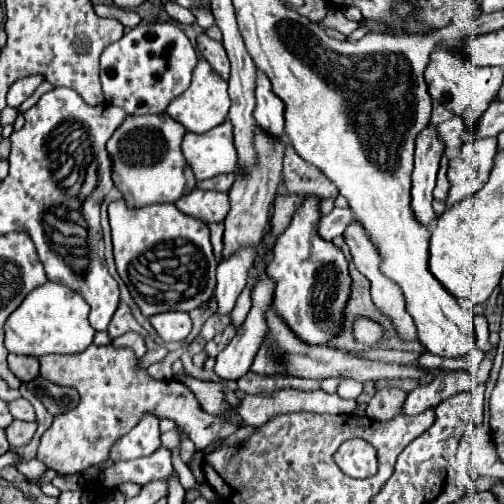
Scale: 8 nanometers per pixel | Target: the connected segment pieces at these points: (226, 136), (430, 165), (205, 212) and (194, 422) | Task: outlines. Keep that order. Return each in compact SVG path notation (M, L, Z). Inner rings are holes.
M224 121L202 135L186 133L182 153L192 167L196 181L204 181L220 173L232 173L238 167L230 121Z
M428 125L416 139L414 153L414 171L412 171L412 215L418 223L430 227L436 219L432 209L432 189L436 183L438 163L444 151L444 143L436 137L434 125Z
M192 189L174 203L182 213L202 219L204 223L220 223L228 213L228 193Z
M90 345L76 355L44 355L40 357L40 375L52 383L74 387L80 393L80 405L74 411L58 415L52 427L42 435L38 459L58 475L82 473L84 469L108 461L112 445L140 423L144 415L172 419L196 449L204 449L212 439L226 439L238 427L208 415L200 409L194 393L176 379L152 379L138 365L138 357L128 347Z

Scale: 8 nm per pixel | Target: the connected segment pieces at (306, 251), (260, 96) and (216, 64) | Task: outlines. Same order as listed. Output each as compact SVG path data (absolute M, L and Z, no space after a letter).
M310 197L274 245L266 275L274 281L272 307L290 331L306 345L328 345L342 333L344 309L350 299L348 261L334 243L318 239L318 199Z
M258 71L258 91L256 91L256 109L254 117L258 127L270 135L280 139L284 135L284 107L282 101L274 95L270 81Z
M206 33L198 35L196 43L198 43L198 49L200 49L202 57L212 65L212 69L214 69L222 79L228 81L228 79L230 79L230 63L228 63L228 57L226 57L226 51L224 51L222 43L210 39Z

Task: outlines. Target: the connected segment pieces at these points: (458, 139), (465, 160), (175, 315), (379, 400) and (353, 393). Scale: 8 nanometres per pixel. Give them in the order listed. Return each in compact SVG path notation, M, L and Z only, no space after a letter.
M452 117L452 119L444 121L444 123L440 123L436 131L440 131L438 135L446 143L446 149L458 149L462 145L462 133L466 131L466 127L464 127L462 119Z
M476 139L466 141L460 151L448 163L450 191L446 197L446 207L472 197L488 179L494 165L496 139Z
M178 311L154 315L154 317L150 317L150 323L164 341L184 341L188 337L188 333L192 331L190 315L178 313Z
M380 389L366 407L366 415L372 419L394 419L402 413L406 393L402 389Z
M340 383L338 395L342 399L356 399L362 393L362 383Z

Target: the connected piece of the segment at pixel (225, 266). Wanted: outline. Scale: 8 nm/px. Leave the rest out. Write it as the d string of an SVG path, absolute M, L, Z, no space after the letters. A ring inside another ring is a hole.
M248 247L238 251L234 259L226 259L218 265L216 273L218 309L214 315L228 315L234 309L234 303L246 285L246 275L252 261L254 261L254 247Z

